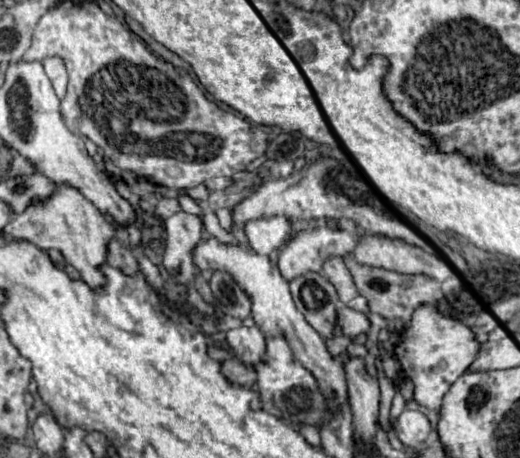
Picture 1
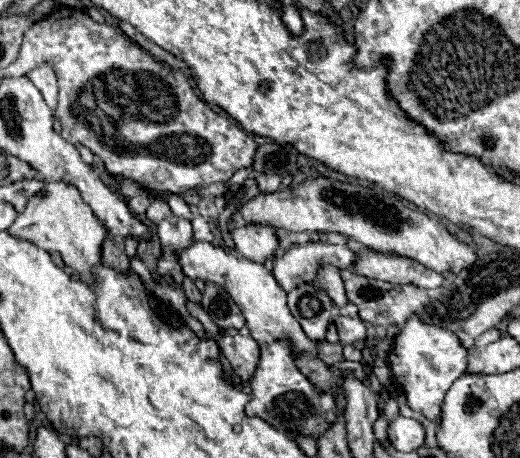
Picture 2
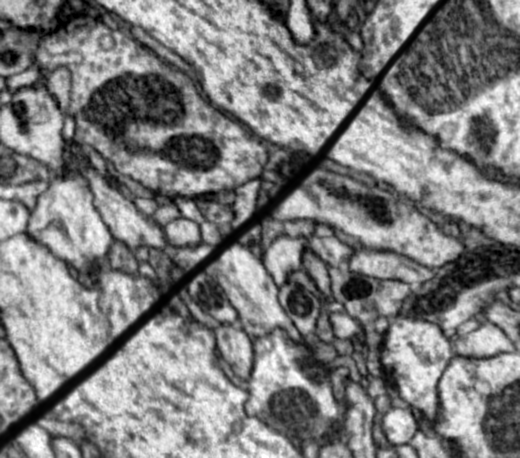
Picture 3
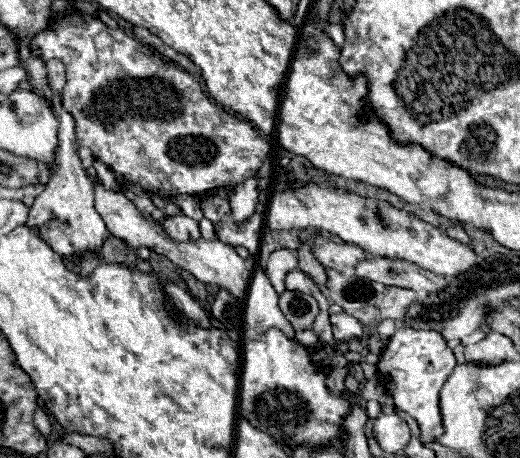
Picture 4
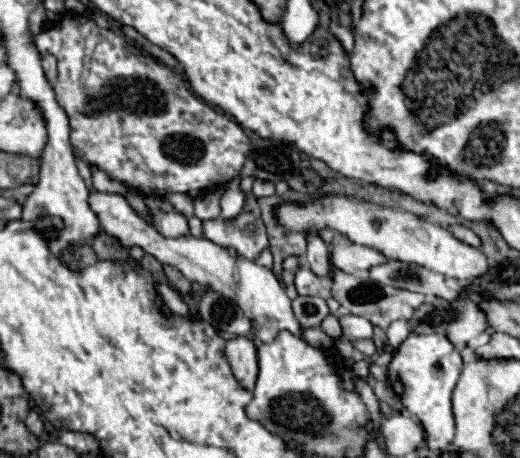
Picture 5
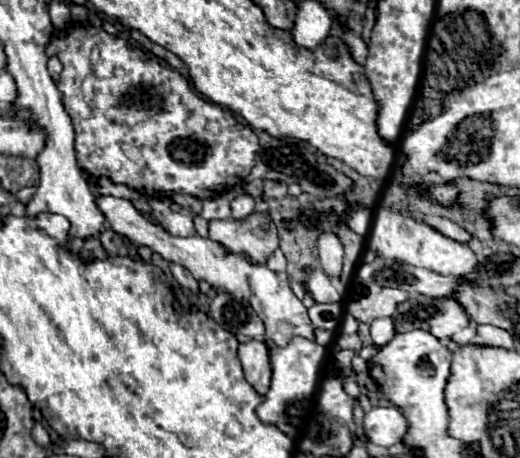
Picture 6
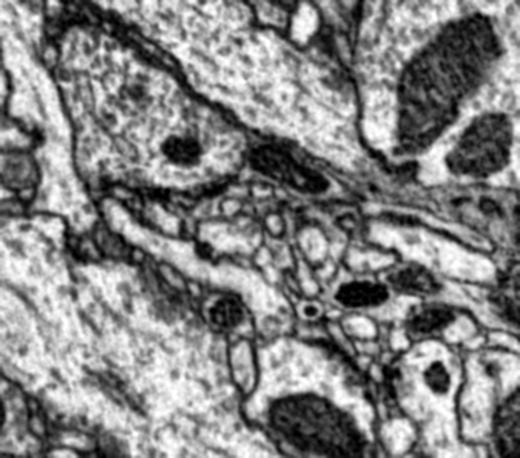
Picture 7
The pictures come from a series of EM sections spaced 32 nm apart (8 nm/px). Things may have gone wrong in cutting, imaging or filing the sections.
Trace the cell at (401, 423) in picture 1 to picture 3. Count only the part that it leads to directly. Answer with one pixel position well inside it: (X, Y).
(400, 426)

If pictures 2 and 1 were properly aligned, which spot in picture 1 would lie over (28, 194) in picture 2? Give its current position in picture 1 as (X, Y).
(28, 191)

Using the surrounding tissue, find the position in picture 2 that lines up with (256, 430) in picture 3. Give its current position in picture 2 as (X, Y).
(256, 431)

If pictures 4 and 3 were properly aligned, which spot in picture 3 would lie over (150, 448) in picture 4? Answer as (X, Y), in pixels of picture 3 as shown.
(125, 437)

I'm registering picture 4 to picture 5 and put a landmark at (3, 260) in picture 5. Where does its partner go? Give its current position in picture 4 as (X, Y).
(8, 261)

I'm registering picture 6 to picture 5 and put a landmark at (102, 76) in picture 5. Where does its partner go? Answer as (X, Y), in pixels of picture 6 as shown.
(107, 80)

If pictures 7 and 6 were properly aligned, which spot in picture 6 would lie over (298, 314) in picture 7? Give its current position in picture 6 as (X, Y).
(314, 319)

